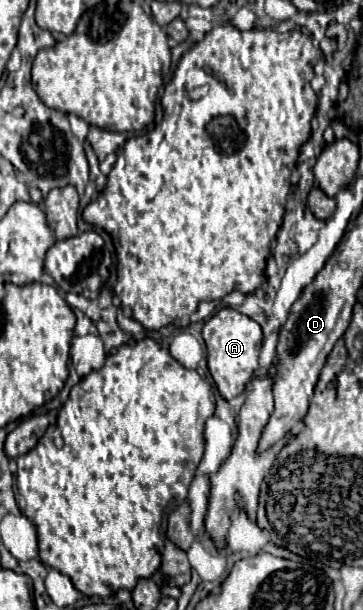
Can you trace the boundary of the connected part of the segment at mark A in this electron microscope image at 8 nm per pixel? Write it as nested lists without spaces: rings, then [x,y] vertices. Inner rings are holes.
[[[222,308],[204,324],[202,338],[208,348],[208,368],[218,386],[218,392],[226,400],[232,400],[234,396],[244,392],[246,382],[252,378],[254,370],[258,368],[262,328],[252,318],[236,312],[234,308]]]

